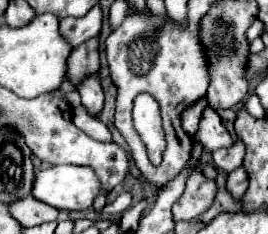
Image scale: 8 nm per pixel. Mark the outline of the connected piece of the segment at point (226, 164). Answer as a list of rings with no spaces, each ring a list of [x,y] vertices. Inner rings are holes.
[[[238,141],[230,149],[214,151],[212,157],[214,157],[214,163],[218,169],[222,169],[224,173],[232,173],[234,169],[238,169],[244,163],[244,145]]]

